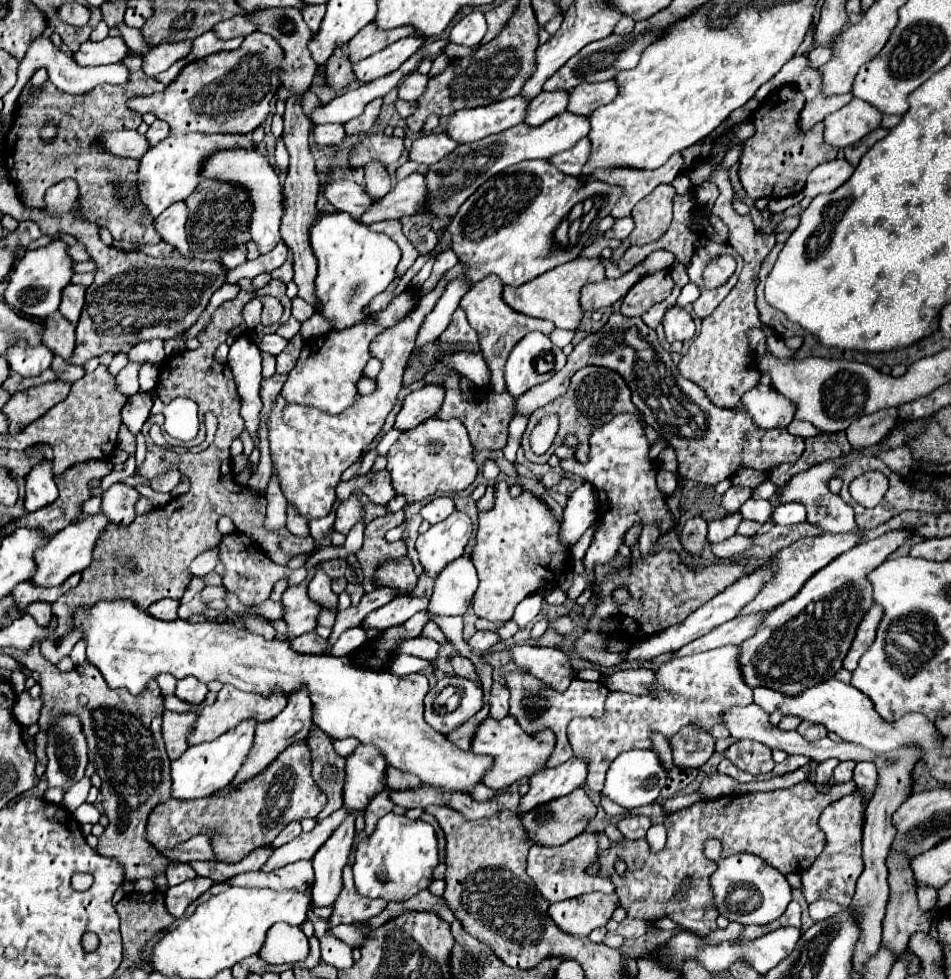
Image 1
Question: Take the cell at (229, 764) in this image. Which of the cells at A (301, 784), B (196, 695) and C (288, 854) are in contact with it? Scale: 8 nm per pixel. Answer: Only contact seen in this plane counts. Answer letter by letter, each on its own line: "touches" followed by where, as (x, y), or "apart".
A: touches (196, 798)
B: apart
C: apart

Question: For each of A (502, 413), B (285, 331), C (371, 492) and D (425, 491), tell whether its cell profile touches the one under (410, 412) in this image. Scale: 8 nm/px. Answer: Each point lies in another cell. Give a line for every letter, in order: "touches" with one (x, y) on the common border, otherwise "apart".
A: touches (443, 398)
B: apart
C: apart
D: touches (419, 423)

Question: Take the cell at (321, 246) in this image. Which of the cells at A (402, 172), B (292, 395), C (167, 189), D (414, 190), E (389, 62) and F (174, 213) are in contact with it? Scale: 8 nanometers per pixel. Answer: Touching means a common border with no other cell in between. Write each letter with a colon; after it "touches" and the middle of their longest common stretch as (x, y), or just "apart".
A: apart
B: touches (356, 324)
C: apart
D: touches (362, 223)
E: apart
F: apart

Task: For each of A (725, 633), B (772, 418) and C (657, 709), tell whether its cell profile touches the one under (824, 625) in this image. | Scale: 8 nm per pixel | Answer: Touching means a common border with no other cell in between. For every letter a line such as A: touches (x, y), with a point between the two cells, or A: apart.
A: touches (755, 629)
B: apart
C: touches (741, 671)

